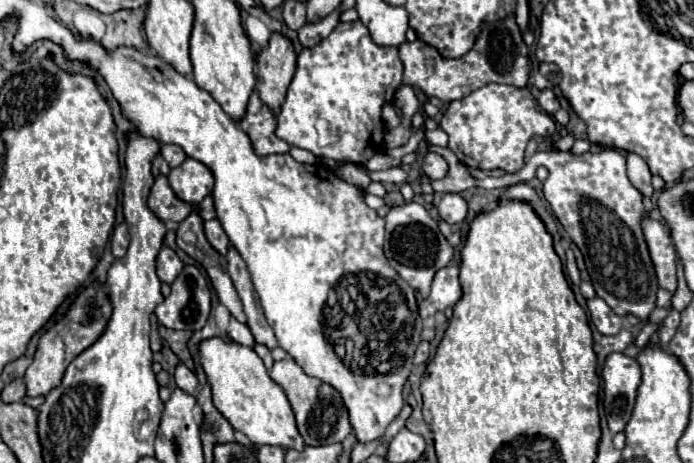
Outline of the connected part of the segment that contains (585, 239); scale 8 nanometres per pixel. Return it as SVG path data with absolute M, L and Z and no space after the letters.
M551 150L551 152L535 152L527 162L527 166L545 166L549 170L547 180L543 182L543 196L551 204L553 214L563 224L569 238L583 252L597 296L601 296L609 304L609 308L617 312L617 316L633 314L639 320L647 320L651 310L655 308L655 294L659 286L641 230L641 218L645 216L641 192L627 178L625 156L619 154L617 150L603 150L597 154L585 152L579 156L571 152Z

